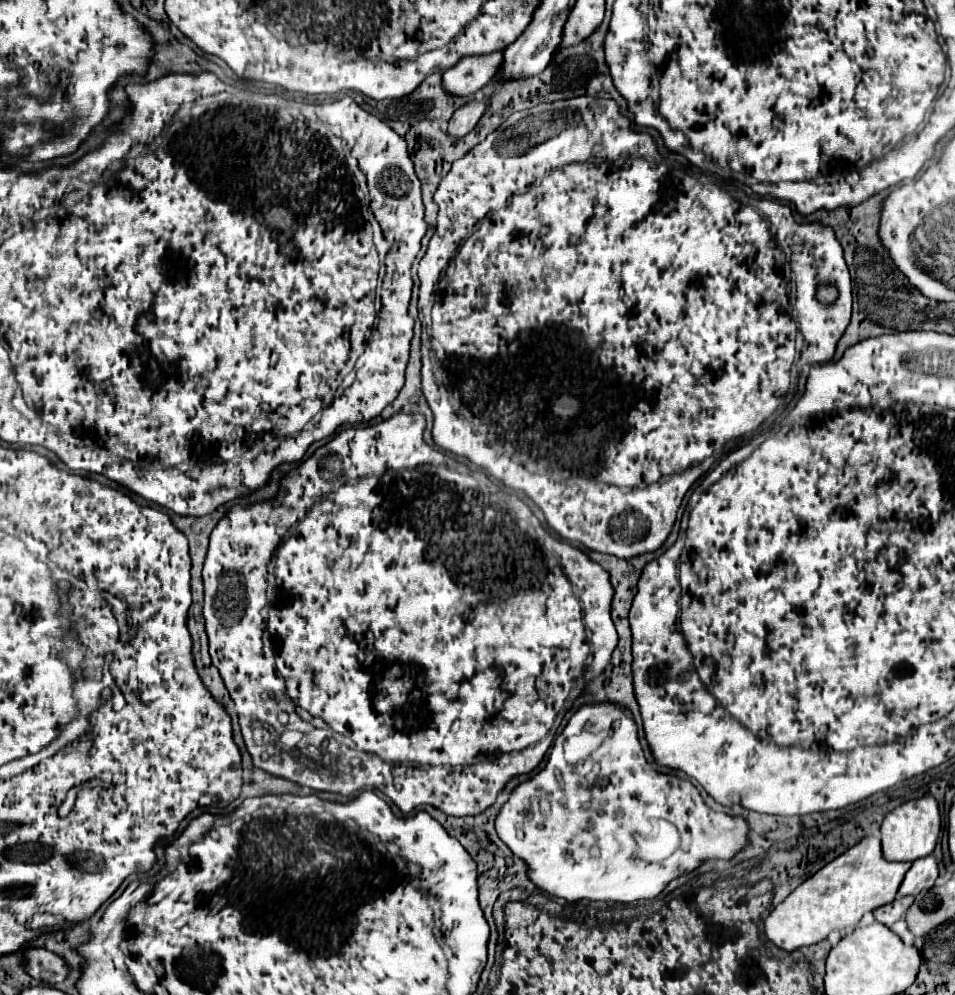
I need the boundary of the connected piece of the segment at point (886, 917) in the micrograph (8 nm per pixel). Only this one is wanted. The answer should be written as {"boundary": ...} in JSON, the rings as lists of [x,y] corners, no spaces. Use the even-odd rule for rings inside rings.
{"boundary":[[[899,895],[895,901],[891,901],[891,903],[883,905],[883,907],[879,907],[879,909],[875,909],[873,915],[875,915],[875,919],[879,923],[891,927],[897,919],[901,919],[907,913],[907,909],[911,907],[911,903],[913,903],[913,897],[911,895],[907,895],[907,897]]]}

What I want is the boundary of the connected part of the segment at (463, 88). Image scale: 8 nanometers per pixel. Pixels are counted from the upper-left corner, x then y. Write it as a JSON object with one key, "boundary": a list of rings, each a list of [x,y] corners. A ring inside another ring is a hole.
{"boundary":[[[495,51],[495,55],[479,55],[479,59],[461,59],[455,67],[443,73],[443,87],[453,95],[475,95],[493,81],[499,63],[503,63],[503,51]]]}

